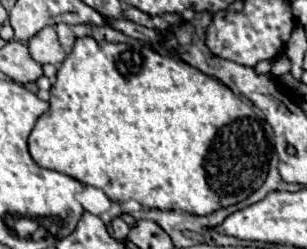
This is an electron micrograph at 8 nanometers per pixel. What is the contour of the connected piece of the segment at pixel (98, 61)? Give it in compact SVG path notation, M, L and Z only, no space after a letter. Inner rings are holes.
M77 38L73 50L67 54L63 64L57 70L57 80L49 90L49 110L39 116L35 122L31 134L29 134L29 154L35 160L37 166L63 172L87 186L101 188L113 202L125 202L125 200L137 200L145 208L159 208L159 210L181 210L187 214L207 216L215 210L227 208L231 204L237 204L245 200L249 194L253 194L267 178L273 146L267 138L265 120L261 120L255 110L243 100L241 96L233 94L231 88L221 84L217 78L211 78L203 74L201 70L189 66L181 58L175 56L161 56L159 52L147 48L147 46L129 46L129 44L111 44L111 42L97 42L93 38Z

